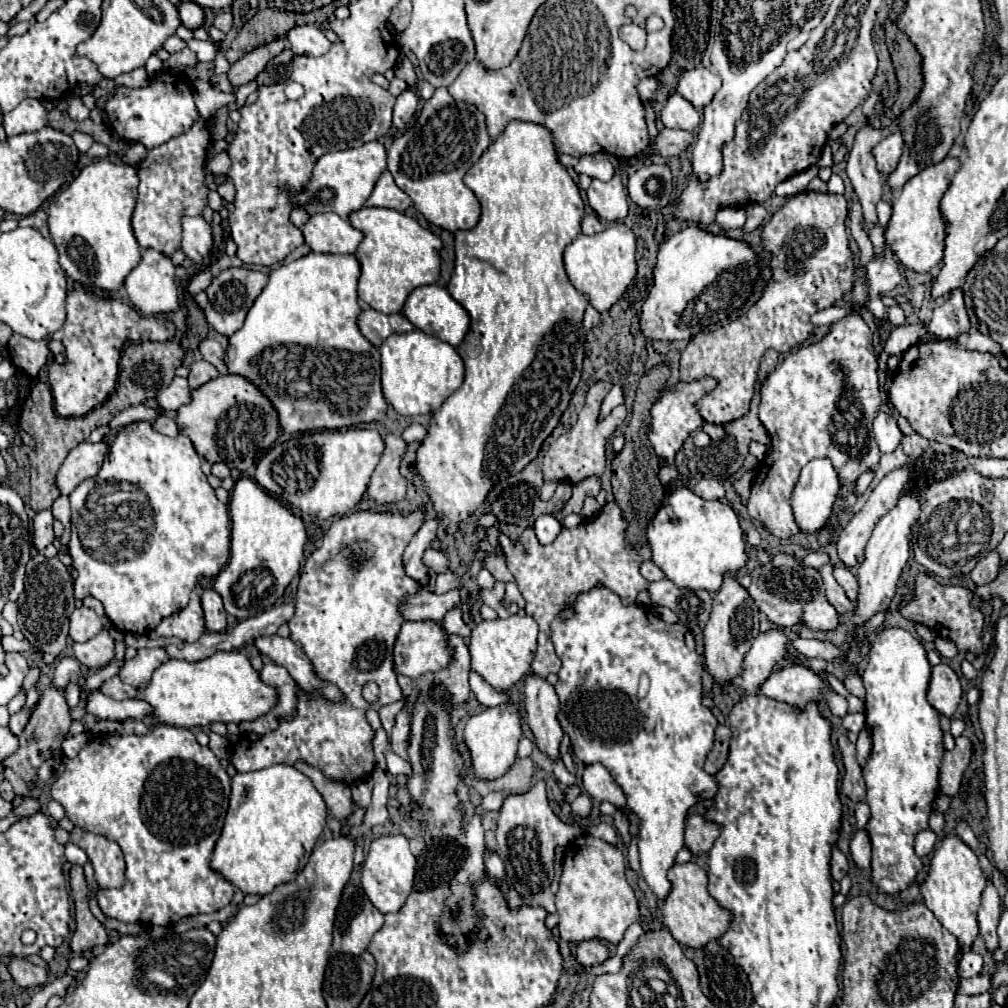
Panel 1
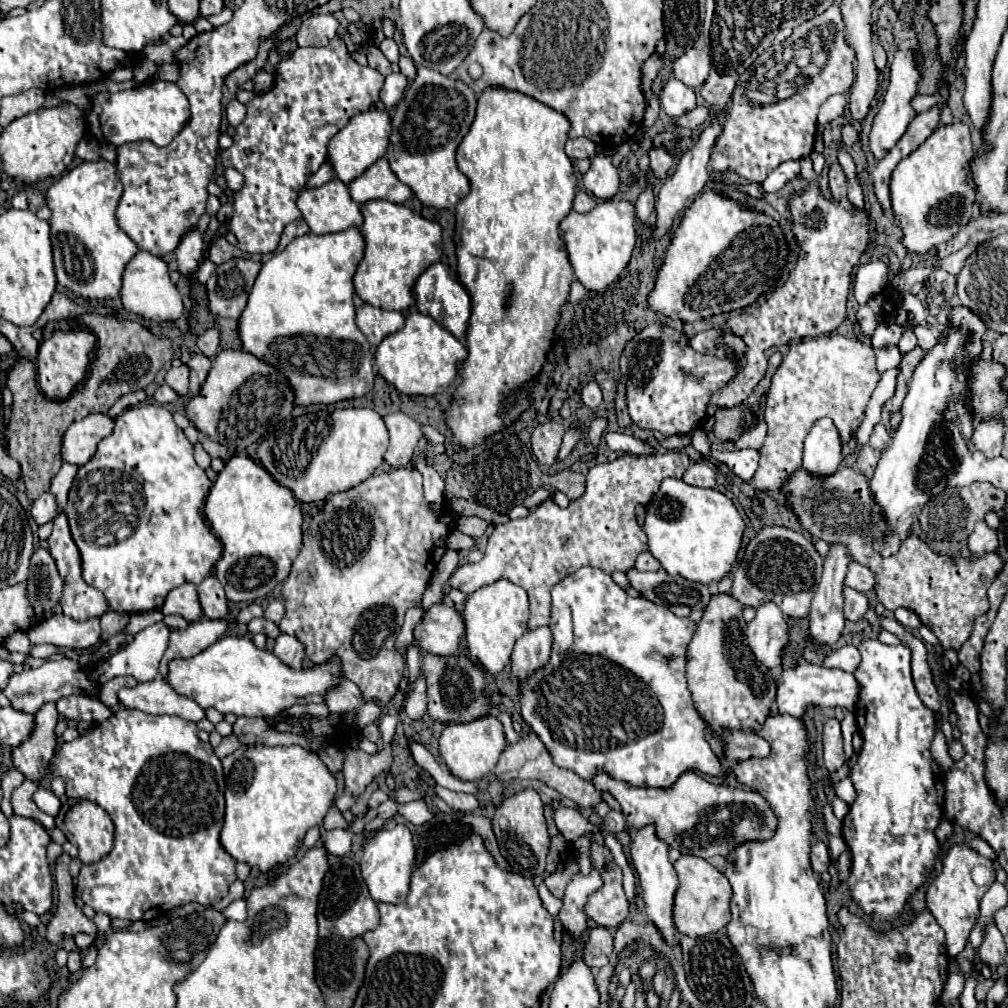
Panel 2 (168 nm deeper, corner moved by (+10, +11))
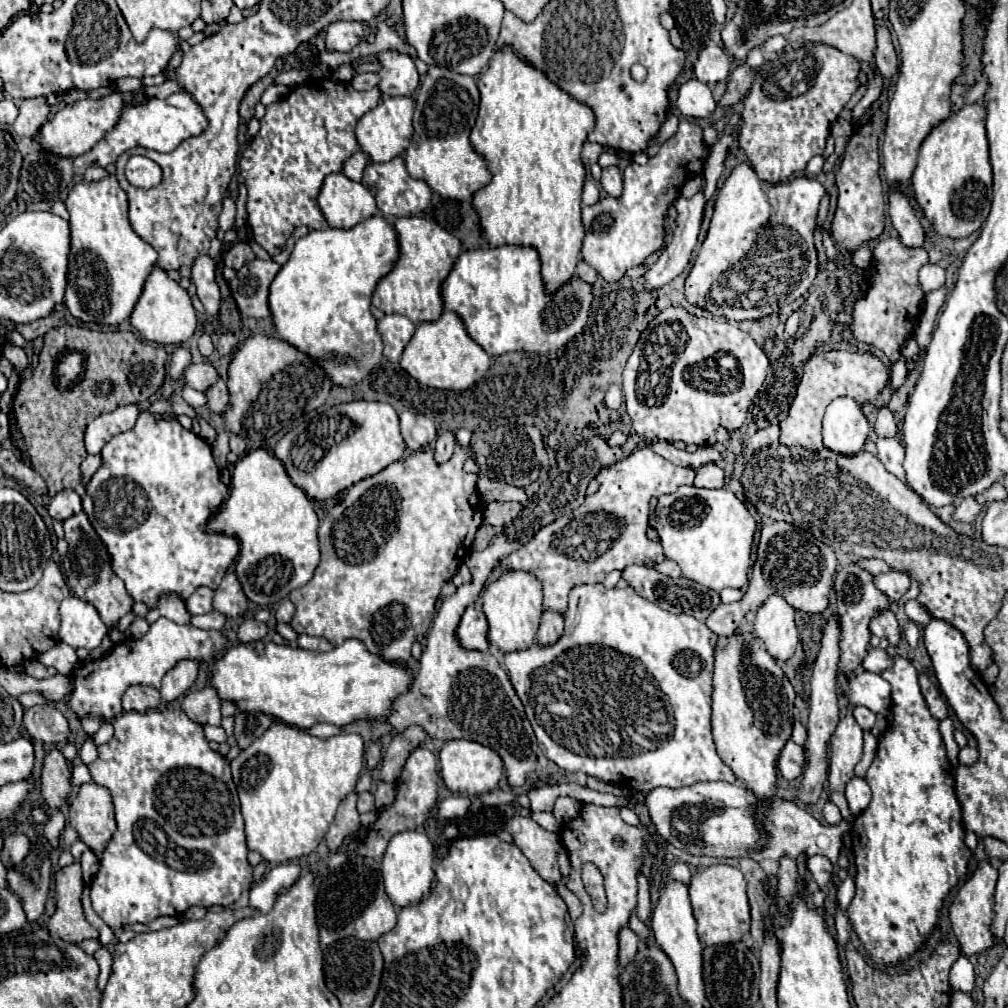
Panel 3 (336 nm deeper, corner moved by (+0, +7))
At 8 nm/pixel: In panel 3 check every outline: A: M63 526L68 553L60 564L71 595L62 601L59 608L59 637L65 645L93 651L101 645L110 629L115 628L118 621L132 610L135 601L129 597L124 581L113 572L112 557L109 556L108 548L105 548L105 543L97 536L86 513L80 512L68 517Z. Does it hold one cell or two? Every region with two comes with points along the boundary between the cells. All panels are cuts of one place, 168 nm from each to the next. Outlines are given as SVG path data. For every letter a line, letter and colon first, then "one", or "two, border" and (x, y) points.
A: two, border (71, 594), (73, 593), (87, 600), (97, 610), (99, 617), (109, 629)

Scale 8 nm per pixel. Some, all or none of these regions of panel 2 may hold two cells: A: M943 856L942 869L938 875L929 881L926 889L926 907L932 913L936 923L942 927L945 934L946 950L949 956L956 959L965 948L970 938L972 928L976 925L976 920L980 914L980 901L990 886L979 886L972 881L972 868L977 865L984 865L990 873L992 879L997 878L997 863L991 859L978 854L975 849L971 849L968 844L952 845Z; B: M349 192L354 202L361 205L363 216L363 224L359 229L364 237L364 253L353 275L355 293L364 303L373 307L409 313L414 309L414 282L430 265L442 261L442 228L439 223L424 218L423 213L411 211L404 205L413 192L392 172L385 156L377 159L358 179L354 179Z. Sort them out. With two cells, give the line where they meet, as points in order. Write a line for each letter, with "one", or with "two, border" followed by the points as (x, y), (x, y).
A: one
B: two, border (403, 204), (391, 202), (383, 198), (373, 198), (366, 200), (361, 205)

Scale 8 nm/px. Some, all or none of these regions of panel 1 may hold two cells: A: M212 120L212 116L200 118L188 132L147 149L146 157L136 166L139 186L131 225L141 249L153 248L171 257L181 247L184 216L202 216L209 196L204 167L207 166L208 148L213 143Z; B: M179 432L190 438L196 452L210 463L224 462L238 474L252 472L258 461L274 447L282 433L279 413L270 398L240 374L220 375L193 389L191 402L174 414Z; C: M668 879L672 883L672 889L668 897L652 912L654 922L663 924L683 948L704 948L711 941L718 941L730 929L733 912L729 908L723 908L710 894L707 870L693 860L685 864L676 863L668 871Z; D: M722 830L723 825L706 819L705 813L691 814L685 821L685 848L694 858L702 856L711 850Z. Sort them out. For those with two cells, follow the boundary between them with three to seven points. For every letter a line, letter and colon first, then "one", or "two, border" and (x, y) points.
A: one
B: one
C: one
D: one

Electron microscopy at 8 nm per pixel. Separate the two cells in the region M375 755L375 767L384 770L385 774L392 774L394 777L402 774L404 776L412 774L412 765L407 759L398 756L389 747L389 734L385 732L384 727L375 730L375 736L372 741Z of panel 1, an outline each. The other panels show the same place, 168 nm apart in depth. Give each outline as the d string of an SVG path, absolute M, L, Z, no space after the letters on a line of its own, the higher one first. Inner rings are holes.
M381 727L379 730L375 730L375 736L372 741L373 751L375 755L375 767L384 770L385 774L387 772L387 763L385 752L389 749L389 734L385 732L384 727Z
M391 748L385 752L387 772L392 774L394 777L402 774L404 776L412 774L412 765L407 762L407 759L398 756Z

